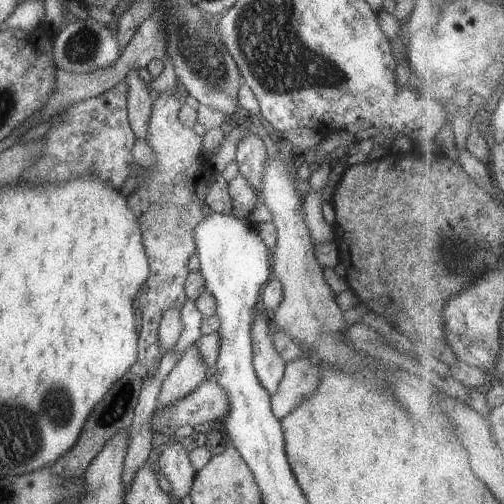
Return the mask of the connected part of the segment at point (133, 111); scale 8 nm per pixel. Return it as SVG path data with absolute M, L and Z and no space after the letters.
M131 69L124 78L128 86L126 111L135 138L145 140L152 100L148 94L149 90L144 86L145 82L137 77L137 70Z

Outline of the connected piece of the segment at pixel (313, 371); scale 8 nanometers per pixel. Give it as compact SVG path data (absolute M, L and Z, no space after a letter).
M307 356L294 358L284 367L276 391L270 395L270 409L277 420L310 397L320 383L320 368Z

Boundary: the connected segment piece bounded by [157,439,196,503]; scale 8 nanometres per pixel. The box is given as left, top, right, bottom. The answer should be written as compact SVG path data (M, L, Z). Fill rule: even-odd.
M172 439L167 442L158 457L159 472L168 480L174 503L179 502L191 488L195 471L189 464L187 452L181 443Z

